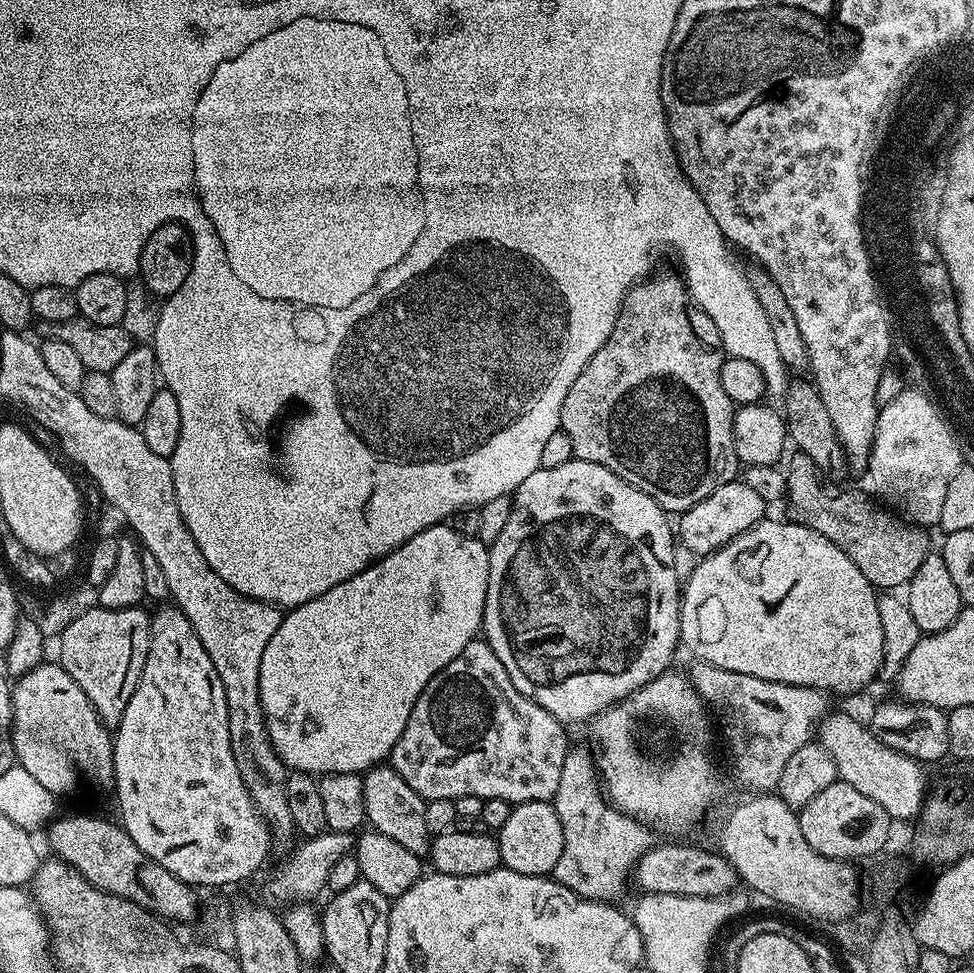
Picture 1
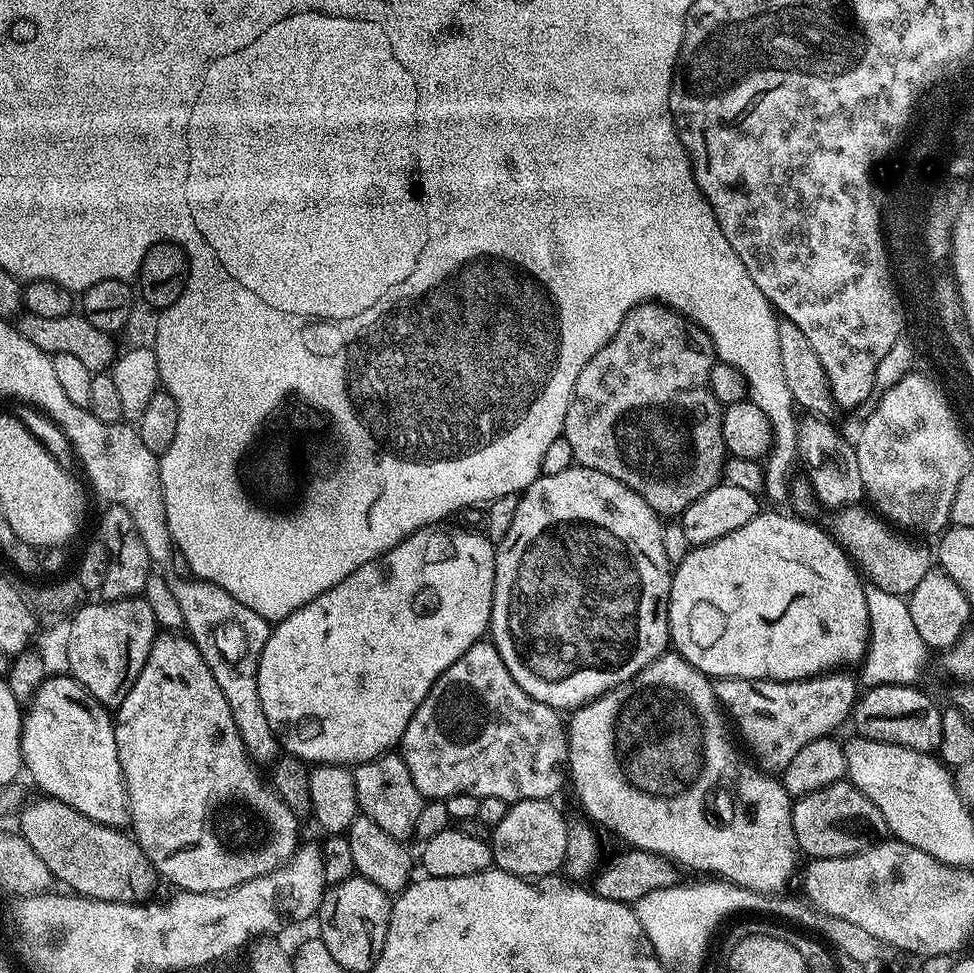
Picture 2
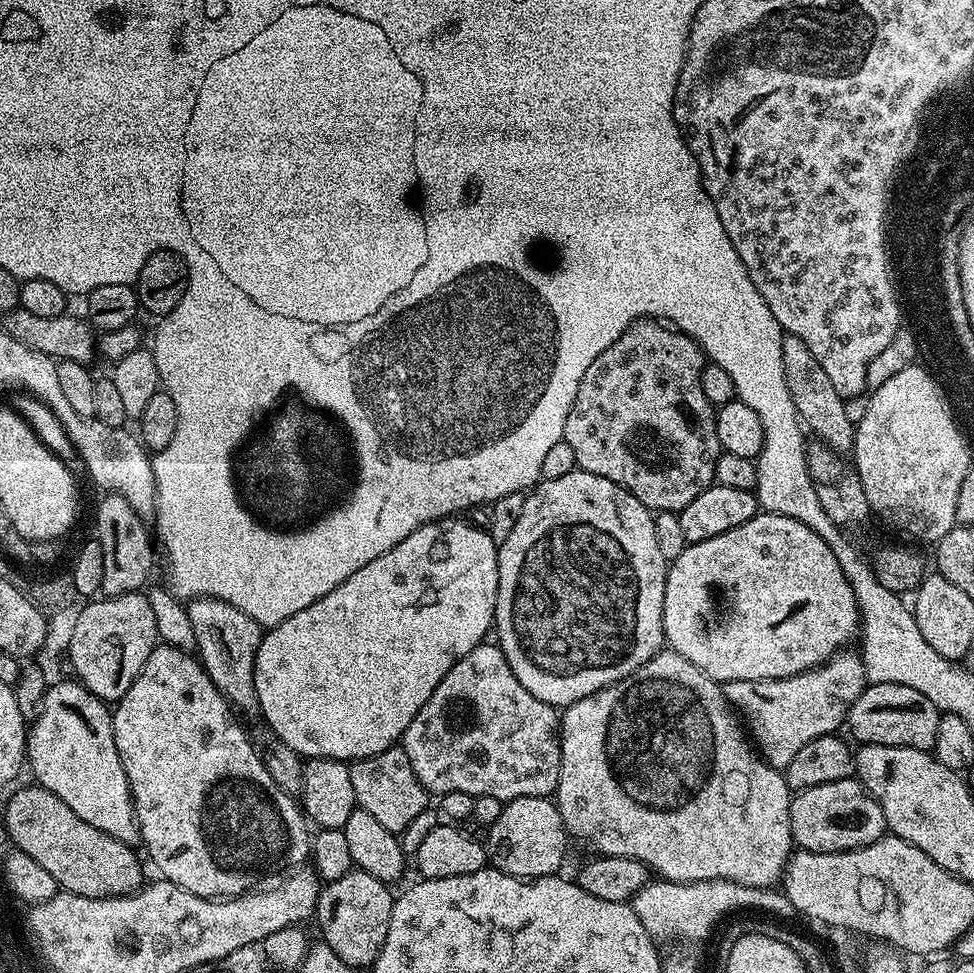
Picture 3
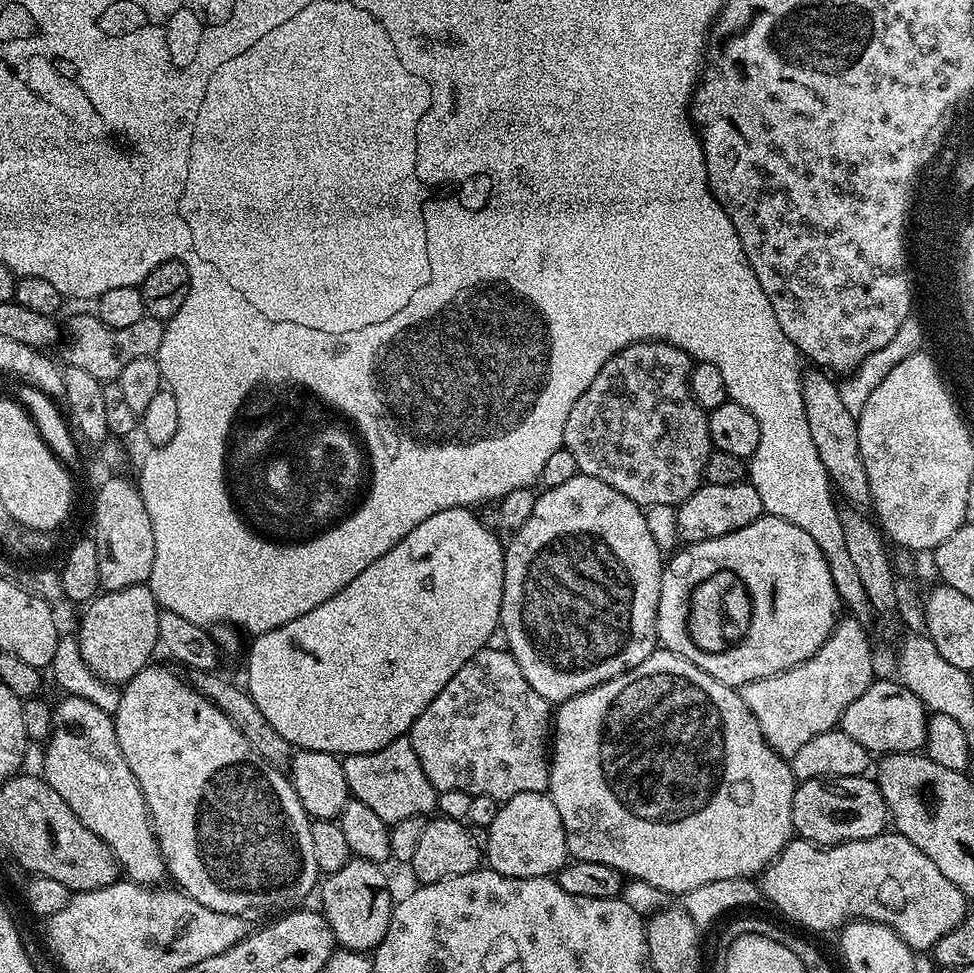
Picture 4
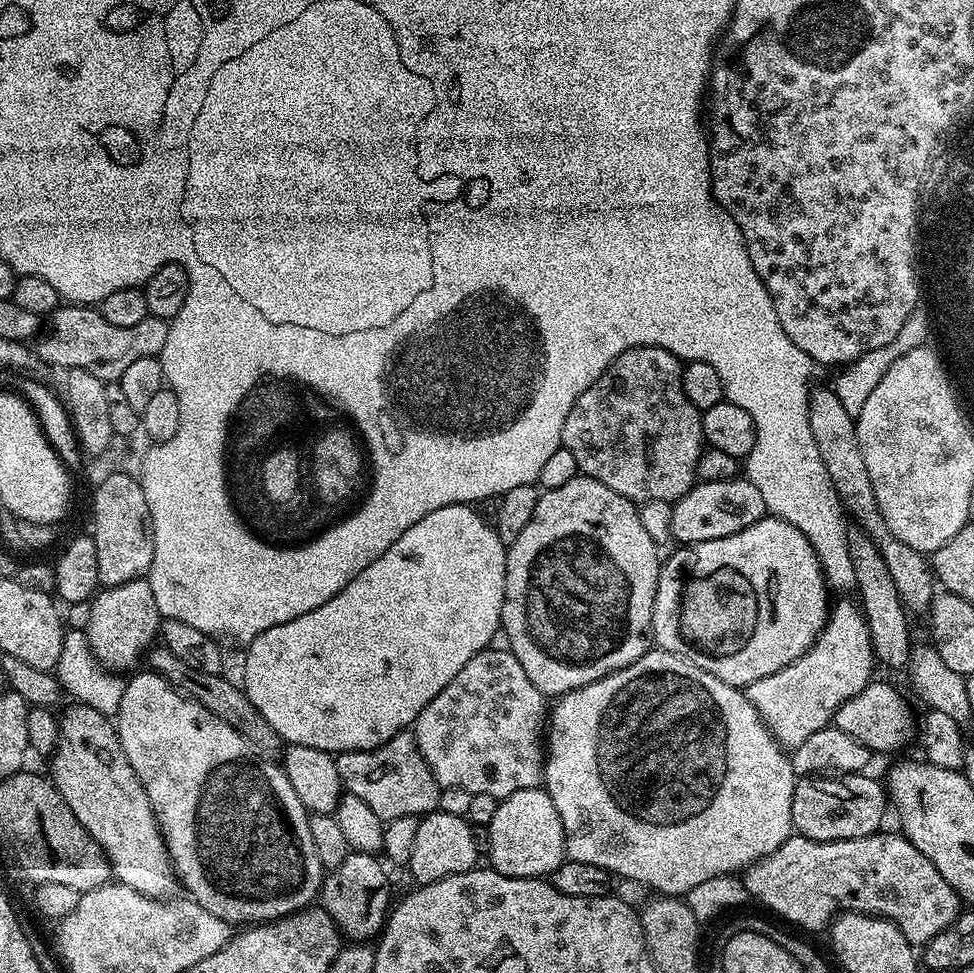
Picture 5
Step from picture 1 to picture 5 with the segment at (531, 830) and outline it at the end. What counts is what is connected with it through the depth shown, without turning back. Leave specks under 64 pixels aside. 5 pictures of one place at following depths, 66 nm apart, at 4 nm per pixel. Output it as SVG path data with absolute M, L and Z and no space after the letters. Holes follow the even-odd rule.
M543 787L518 790L503 797L494 810L494 818L486 826L488 860L492 871L518 878L548 878L566 859L564 827L558 810Z

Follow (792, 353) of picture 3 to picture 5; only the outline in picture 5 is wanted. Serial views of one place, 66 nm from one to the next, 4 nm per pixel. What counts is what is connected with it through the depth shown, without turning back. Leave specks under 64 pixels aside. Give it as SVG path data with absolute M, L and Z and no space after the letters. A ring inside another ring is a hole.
M813 387L809 391L808 430L812 443L818 446L822 466L826 466L826 474L830 474L830 482L844 506L845 513L851 517L854 524L856 519L856 524L860 527L857 529L863 535L869 536L878 546L882 562L886 562L886 570L890 570L890 578L894 578L894 586L898 586L900 601L904 603L905 609L912 614L927 613L938 595L938 581L929 557L906 546L906 542L890 534L890 526L886 526L886 518L882 518L882 510L878 510L878 498L874 498L874 482L870 482L870 474L866 471L862 446L858 446L855 419L846 412L838 394L831 387Z

